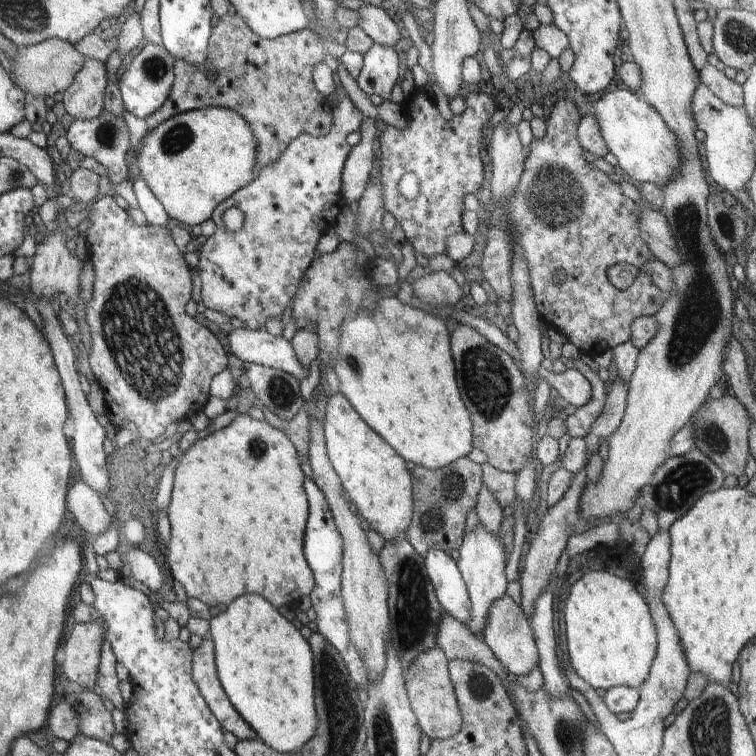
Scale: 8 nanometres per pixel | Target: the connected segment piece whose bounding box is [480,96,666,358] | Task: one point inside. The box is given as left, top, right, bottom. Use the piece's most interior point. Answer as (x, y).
(568, 215)

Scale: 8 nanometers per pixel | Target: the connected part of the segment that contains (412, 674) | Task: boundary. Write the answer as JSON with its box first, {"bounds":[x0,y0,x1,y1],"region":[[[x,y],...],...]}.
{"bounds":[403,646,463,739],"region":[[[438,646],[422,651],[403,674],[407,695],[419,727],[432,739],[447,739],[461,729],[463,718],[449,675],[449,660]]]}

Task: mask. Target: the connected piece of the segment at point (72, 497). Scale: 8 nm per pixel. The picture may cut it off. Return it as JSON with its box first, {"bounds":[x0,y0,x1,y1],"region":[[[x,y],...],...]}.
{"bounds":[66,480,113,538],"region":[[[83,480],[68,490],[66,500],[68,512],[92,538],[102,534],[113,519],[104,508],[98,493]]]}

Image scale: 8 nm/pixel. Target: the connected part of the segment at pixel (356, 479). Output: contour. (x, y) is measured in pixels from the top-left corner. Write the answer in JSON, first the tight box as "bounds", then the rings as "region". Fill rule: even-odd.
{"bounds":[323,391,414,542],"region":[[[340,391],[329,395],[325,408],[323,429],[329,461],[340,477],[353,510],[361,519],[366,519],[369,525],[383,536],[385,542],[393,541],[396,537],[404,537],[414,514],[412,479],[411,474],[406,469],[406,461],[364,422],[364,419]]]}

